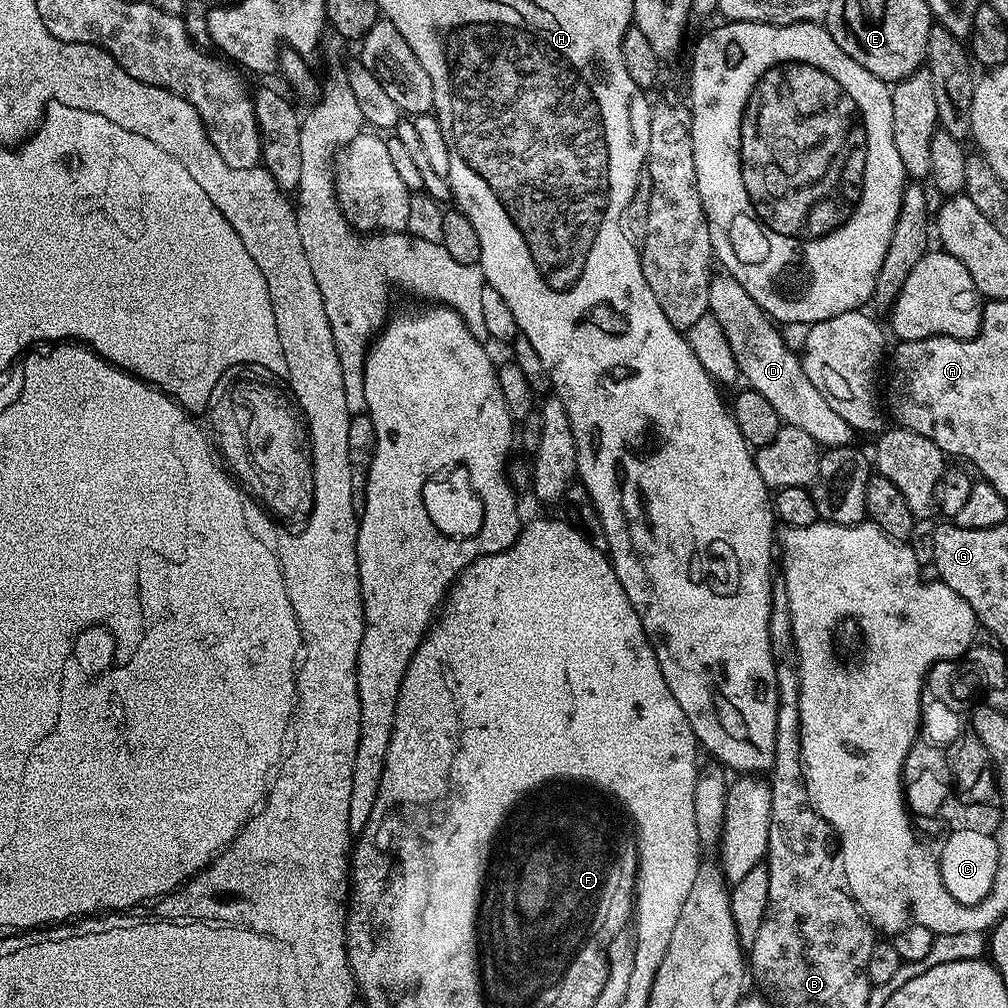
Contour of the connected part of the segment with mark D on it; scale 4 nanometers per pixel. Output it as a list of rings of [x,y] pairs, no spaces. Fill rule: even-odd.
[[[727,274],[711,277],[708,284],[708,309],[723,327],[730,350],[740,367],[743,383],[762,394],[774,406],[784,424],[798,426],[798,430],[810,434],[810,438],[814,438],[814,442],[825,449],[846,448],[853,443],[854,433],[846,418],[842,418],[842,414],[834,410],[832,401],[818,390],[818,386],[814,386],[814,382],[810,382],[801,357],[797,353],[795,356],[788,349],[787,342],[780,337],[781,329],[765,316],[754,298],[750,298],[750,294],[738,286],[735,278]]]

